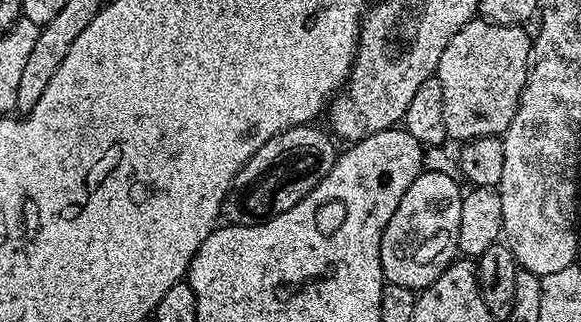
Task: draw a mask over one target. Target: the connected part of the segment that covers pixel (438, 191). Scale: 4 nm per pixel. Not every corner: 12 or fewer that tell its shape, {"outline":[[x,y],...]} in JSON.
{"outline":[[420,172],[379,240],[386,284],[422,291],[456,248],[461,188]]}

